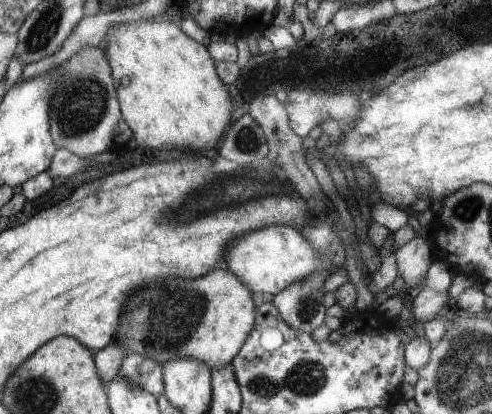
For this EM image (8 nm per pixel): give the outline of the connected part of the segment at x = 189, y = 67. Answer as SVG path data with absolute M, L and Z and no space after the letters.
M163 16L110 23L101 46L112 68L122 117L140 146L206 150L218 144L230 124L234 104L202 44Z

